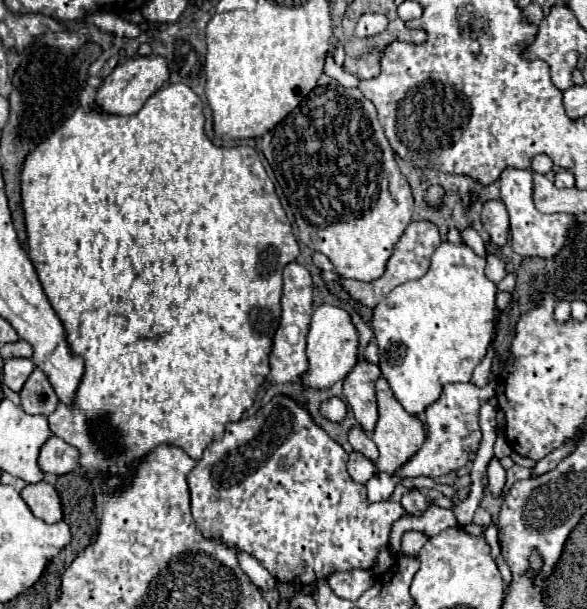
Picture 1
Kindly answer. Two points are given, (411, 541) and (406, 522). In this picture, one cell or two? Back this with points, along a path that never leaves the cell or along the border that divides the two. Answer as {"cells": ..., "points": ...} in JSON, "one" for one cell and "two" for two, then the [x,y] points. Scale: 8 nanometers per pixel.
{"cells":"two","points":[[399,553],[403,533],[409,531],[422,531],[424,535],[429,537]]}

